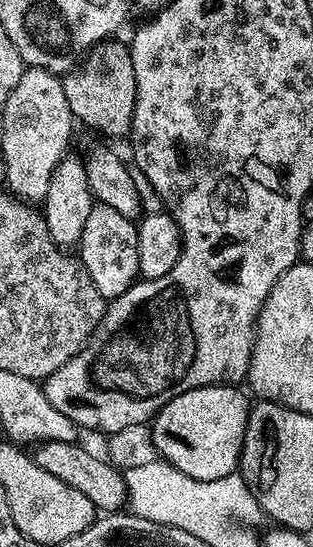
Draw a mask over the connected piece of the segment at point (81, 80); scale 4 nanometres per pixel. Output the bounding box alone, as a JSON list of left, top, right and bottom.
[61,40,137,139]

